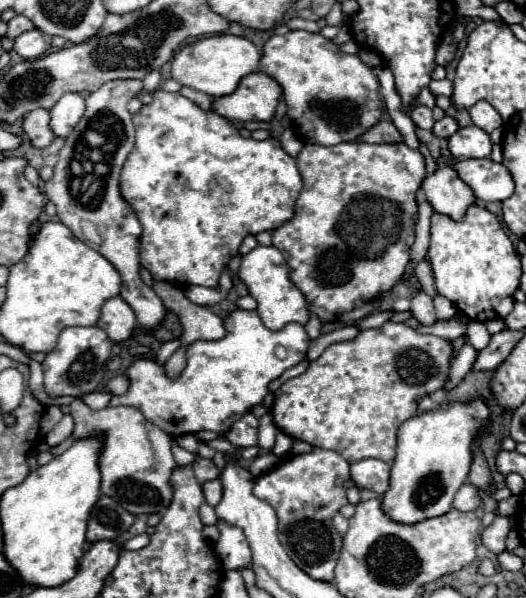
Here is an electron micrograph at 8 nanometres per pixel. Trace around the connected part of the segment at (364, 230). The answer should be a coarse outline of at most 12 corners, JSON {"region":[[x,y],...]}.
{"region":[[306,144],[272,232],[324,322],[404,274],[424,156]]}

